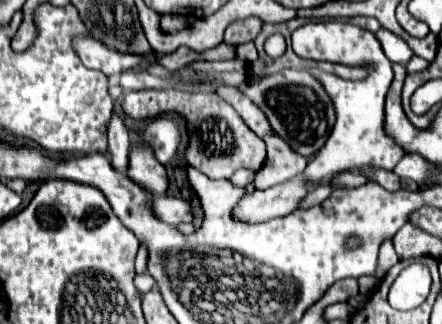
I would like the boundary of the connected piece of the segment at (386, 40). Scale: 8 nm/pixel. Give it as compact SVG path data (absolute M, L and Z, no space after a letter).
M381 28L375 36L381 40L381 46L383 46L383 50L385 50L385 54L387 54L387 58L389 58L391 62L405 66L405 64L415 56L415 52L413 52L413 50L405 44L405 40L401 40L397 34Z

